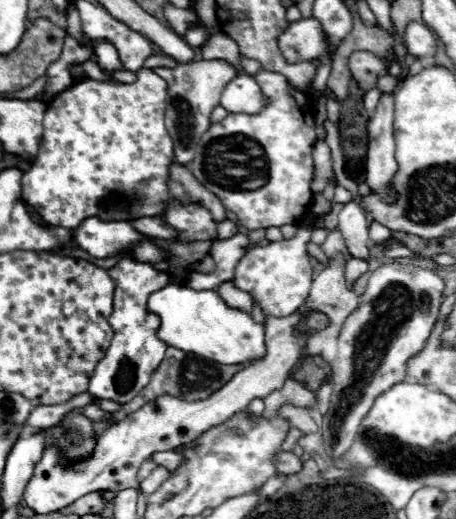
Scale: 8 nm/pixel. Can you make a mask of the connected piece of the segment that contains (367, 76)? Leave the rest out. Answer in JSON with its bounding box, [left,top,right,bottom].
[349,52,387,92]

